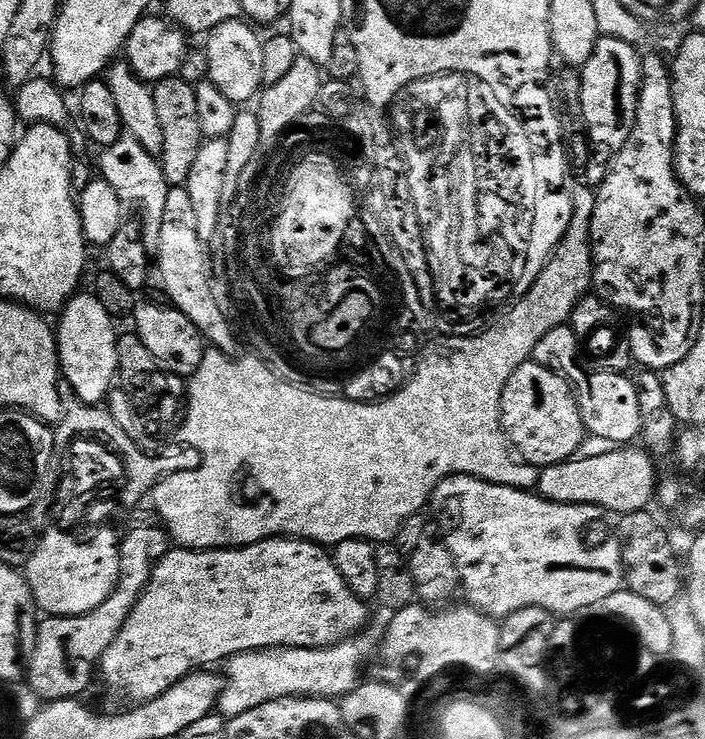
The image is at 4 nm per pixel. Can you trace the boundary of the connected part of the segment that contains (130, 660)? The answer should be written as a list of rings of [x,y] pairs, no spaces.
[[[261,542],[245,548],[206,550],[173,547],[153,568],[146,590],[118,638],[110,642],[98,672],[114,691],[132,700],[128,702],[153,700],[192,672],[219,665],[229,656],[264,648],[329,648],[363,629],[368,607],[346,586],[329,549],[319,544]]]

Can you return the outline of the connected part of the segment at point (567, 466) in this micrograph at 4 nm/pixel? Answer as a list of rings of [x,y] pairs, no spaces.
[[[616,446],[608,451],[612,452],[600,452],[597,456],[581,455],[539,469],[540,477],[535,491],[550,502],[589,504],[605,513],[616,512],[620,516],[645,511],[648,503],[653,503],[656,493],[657,461],[640,446]]]

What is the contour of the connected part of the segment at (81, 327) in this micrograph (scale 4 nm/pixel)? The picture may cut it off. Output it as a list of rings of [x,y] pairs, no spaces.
[[[77,294],[59,313],[60,328],[55,329],[56,352],[60,356],[63,379],[70,382],[78,398],[88,404],[103,405],[118,380],[118,331],[112,325],[108,308],[96,296]]]

